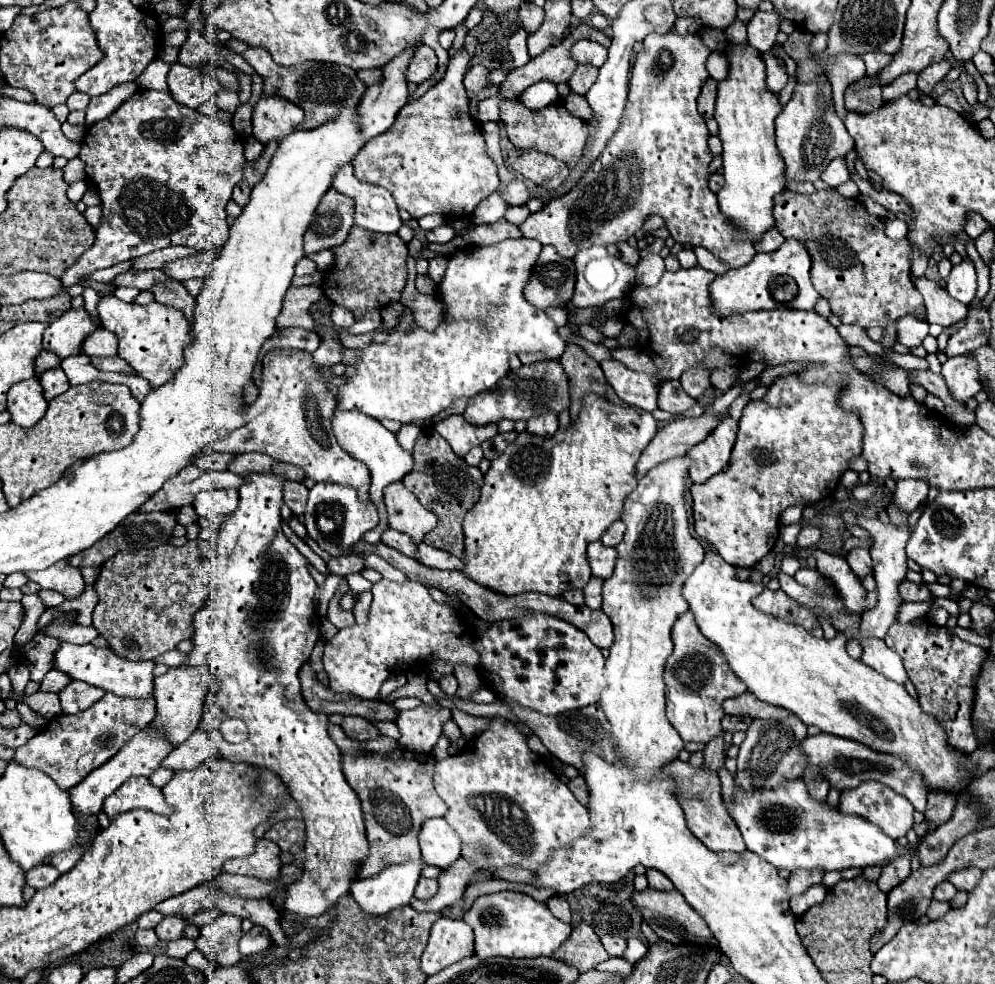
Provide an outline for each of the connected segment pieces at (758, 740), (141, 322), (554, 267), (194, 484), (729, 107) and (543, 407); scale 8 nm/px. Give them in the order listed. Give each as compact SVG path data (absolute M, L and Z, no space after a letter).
M793 714L785 720L753 720L737 756L737 776L743 788L775 788L781 780L799 778L807 766L807 756L801 748L805 738L807 726Z
M109 294L99 300L97 314L101 326L119 338L119 356L133 366L135 374L149 380L153 388L159 388L175 378L175 372L183 366L185 346L193 342L183 312L159 302L151 302L147 306L127 304Z
M543 246L525 286L525 298L537 308L559 308L567 304L575 290L573 270L571 260L563 260L553 246Z
M185 466L179 474L171 476L161 490L157 490L138 512L149 513L157 510L177 510L185 504L191 504L199 492L213 488L239 488L243 478L231 472L201 472L197 466Z
M733 46L727 54L729 78L719 82L715 104L715 120L723 142L723 178L725 184L717 192L721 212L737 224L737 234L757 242L775 226L773 196L785 190L785 160L775 144L773 120L781 112L777 94L765 88L765 64L757 50L749 46Z
M559 360L537 362L531 366L521 366L519 370L511 370L509 376L505 376L505 380L501 380L501 384L497 384L497 386L499 388L481 392L467 402L467 410L465 410L463 418L469 424L483 426L483 424L491 424L491 422L501 422L503 418L509 418L515 422L529 420L531 416L539 416L541 412L547 412L549 408L555 412L561 412L563 408L569 406L567 376L565 376L565 370L561 368Z

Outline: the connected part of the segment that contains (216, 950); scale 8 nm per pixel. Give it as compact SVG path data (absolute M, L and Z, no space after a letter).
M221 914L217 920L201 928L197 948L207 954L209 960L217 960L219 966L235 966L241 956L237 942L241 938L241 918L233 914Z

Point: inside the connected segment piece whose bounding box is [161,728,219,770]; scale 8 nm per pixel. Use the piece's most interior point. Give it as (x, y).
(198, 747)

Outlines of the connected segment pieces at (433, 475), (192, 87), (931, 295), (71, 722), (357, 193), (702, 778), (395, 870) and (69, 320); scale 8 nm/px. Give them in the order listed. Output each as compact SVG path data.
M425 426L415 442L413 450L415 468L409 476L405 476L403 484L419 498L419 502L437 514L437 526L425 534L423 542L433 548L443 548L451 552L453 556L463 558L465 556L465 544L463 544L463 518L465 514L475 506L479 500L479 488L483 484L483 474L479 468L473 468L465 464L461 456L457 456L449 442L435 432L435 428Z
M179 62L171 66L167 74L167 86L173 98L189 108L199 108L203 102L213 98L221 88L215 76L183 66Z
M917 278L913 280L921 296L925 298L927 308L927 322L929 324L941 324L941 326L953 326L957 322L963 322L967 316L967 306L953 300L945 288L937 286L933 280Z
M105 692L101 700L79 714L61 714L53 718L45 730L39 730L27 744L15 750L13 762L37 768L51 776L63 790L71 790L83 782L89 772L111 760L119 748L155 716L155 700L133 700Z
M343 164L337 170L333 188L355 200L355 226L381 234L395 234L401 228L403 222L391 194L381 186L359 182L351 164Z
M675 760L669 766L669 772L675 776L677 782L677 800L685 812L689 830L713 852L745 852L745 842L741 838L741 832L737 832L737 824L729 818L725 812L725 804L721 798L721 780L715 770L691 766L689 762Z
M407 860L403 864L387 866L371 878L355 880L350 886L350 894L365 912L371 916L383 916L401 904L409 904L421 868L423 860Z
M81 306L67 310L59 320L51 322L43 334L43 348L57 354L59 360L81 354L83 340L95 332L99 324Z

